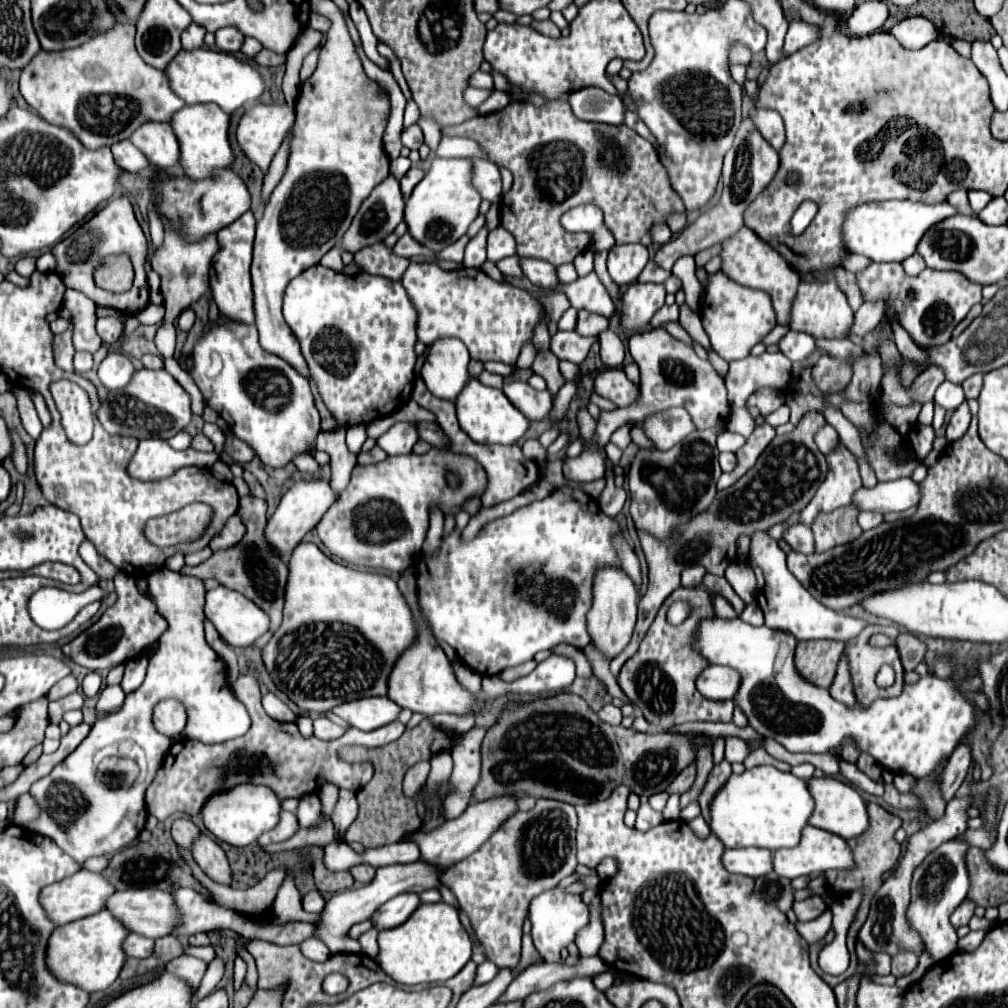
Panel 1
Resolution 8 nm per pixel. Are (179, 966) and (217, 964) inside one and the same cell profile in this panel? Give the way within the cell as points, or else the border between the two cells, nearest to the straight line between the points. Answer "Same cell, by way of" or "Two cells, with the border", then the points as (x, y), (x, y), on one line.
Two cells, with the border (192, 996), (195, 995), (196, 992), (198, 992), (198, 989), (200, 988), (201, 982), (208, 969), (208, 963)

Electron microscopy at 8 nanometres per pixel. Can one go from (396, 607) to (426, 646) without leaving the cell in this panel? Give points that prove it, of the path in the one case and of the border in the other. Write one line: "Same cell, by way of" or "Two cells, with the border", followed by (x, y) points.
Two cells, with the border (387, 696), (388, 678), (391, 677), (398, 658), (401, 658), (408, 648), (415, 645), (419, 634), (416, 617), (408, 601), (400, 592), (396, 577)

